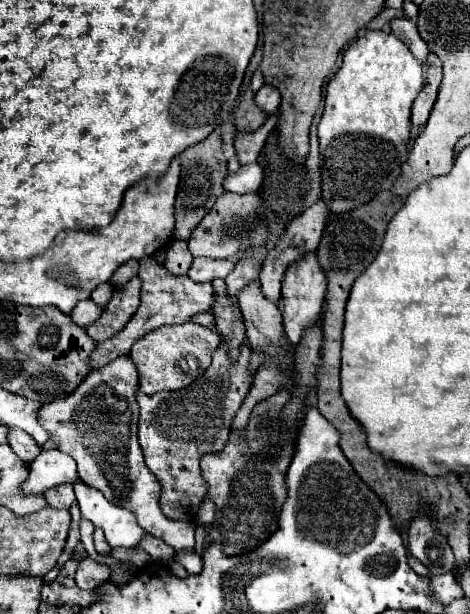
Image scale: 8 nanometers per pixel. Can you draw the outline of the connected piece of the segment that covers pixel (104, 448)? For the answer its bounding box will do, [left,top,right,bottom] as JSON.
[39,357,195,551]

